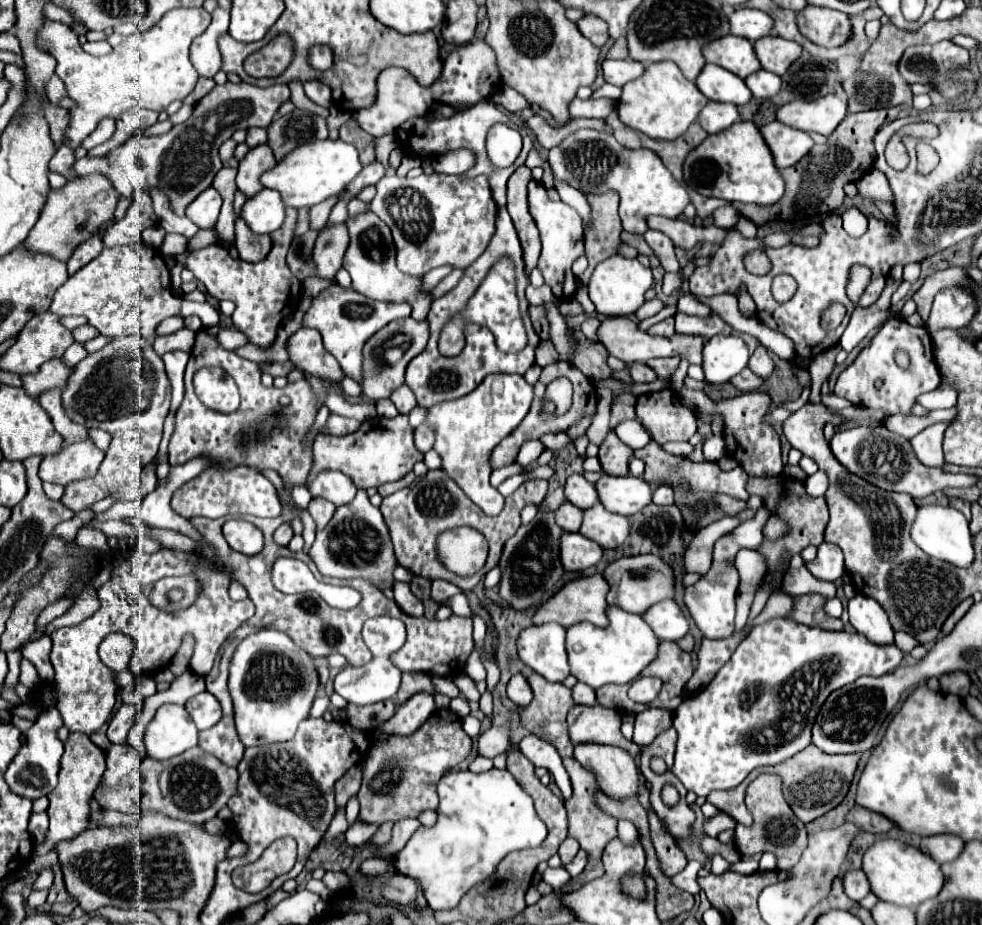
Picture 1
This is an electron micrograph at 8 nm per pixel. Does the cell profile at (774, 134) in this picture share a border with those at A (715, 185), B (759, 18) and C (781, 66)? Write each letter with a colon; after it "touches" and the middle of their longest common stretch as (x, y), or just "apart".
A: touches (768, 148)
B: apart
C: apart

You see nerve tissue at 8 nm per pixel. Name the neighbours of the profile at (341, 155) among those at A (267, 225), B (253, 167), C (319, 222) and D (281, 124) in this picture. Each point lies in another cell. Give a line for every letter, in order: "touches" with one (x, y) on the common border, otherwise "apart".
A: touches (279, 194)
B: touches (265, 172)
C: touches (324, 200)
D: touches (302, 145)

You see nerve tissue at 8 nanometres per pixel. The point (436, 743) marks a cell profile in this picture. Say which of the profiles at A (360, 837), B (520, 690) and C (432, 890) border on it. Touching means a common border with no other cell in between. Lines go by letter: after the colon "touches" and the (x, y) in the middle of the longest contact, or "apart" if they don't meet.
A: touches (368, 823)
B: apart
C: touches (437, 784)

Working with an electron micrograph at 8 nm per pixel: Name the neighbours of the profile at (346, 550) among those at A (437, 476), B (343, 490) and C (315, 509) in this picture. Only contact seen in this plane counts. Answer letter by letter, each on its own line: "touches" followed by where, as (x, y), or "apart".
A: touches (389, 535)
B: touches (350, 501)
C: touches (329, 520)

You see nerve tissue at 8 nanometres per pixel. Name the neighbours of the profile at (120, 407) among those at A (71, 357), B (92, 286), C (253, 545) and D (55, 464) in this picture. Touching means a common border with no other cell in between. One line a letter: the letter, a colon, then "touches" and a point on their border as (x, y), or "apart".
A: touches (81, 360)
B: touches (133, 333)
C: apart
D: touches (85, 477)

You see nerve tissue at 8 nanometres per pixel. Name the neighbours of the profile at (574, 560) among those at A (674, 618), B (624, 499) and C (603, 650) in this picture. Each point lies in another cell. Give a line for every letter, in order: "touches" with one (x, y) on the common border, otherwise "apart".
A: apart
B: apart
C: apart

